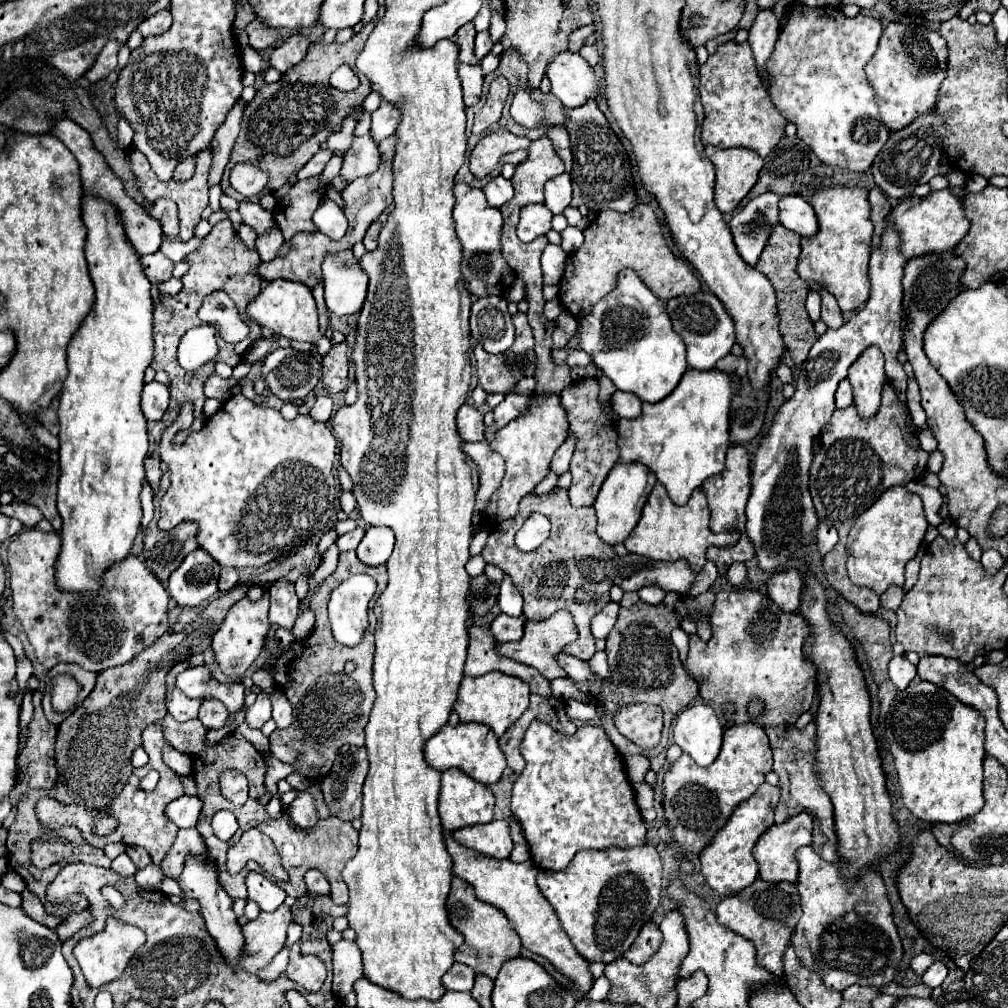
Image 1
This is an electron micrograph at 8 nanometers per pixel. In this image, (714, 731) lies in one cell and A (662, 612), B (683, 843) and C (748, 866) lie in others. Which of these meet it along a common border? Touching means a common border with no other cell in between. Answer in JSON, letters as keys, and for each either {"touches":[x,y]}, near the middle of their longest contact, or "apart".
{"A":{"touches":[674,720]},"B":{"touches":[716,756]},"C":"apart"}

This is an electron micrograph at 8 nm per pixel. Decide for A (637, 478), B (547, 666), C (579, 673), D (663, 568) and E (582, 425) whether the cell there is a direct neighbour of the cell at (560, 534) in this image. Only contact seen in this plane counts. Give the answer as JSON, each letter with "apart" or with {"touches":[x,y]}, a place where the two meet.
{"A":{"touches":[596,530]},"B":{"touches":[555,613]},"C":{"touches":[574,656]},"D":{"touches":[600,562]},"E":{"touches":[573,505]}}

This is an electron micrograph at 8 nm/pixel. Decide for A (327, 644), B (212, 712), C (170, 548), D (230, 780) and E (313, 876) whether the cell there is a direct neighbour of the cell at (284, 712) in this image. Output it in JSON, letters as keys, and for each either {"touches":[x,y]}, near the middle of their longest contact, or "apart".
{"A":{"touches":[290,705]},"B":"apart","C":"apart","D":"apart","E":"apart"}

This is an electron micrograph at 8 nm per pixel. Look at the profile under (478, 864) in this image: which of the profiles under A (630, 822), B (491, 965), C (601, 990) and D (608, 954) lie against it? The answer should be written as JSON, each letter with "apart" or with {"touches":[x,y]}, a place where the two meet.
{"A":{"touches":[534,863]},"B":{"touches":[491,906]},"C":{"touches":[590,988]},"D":{"touches":[559,919]}}

